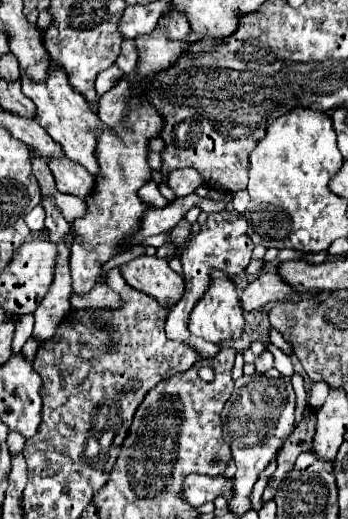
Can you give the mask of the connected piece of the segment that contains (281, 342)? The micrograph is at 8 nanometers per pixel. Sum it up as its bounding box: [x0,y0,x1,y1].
[270,328,293,356]

